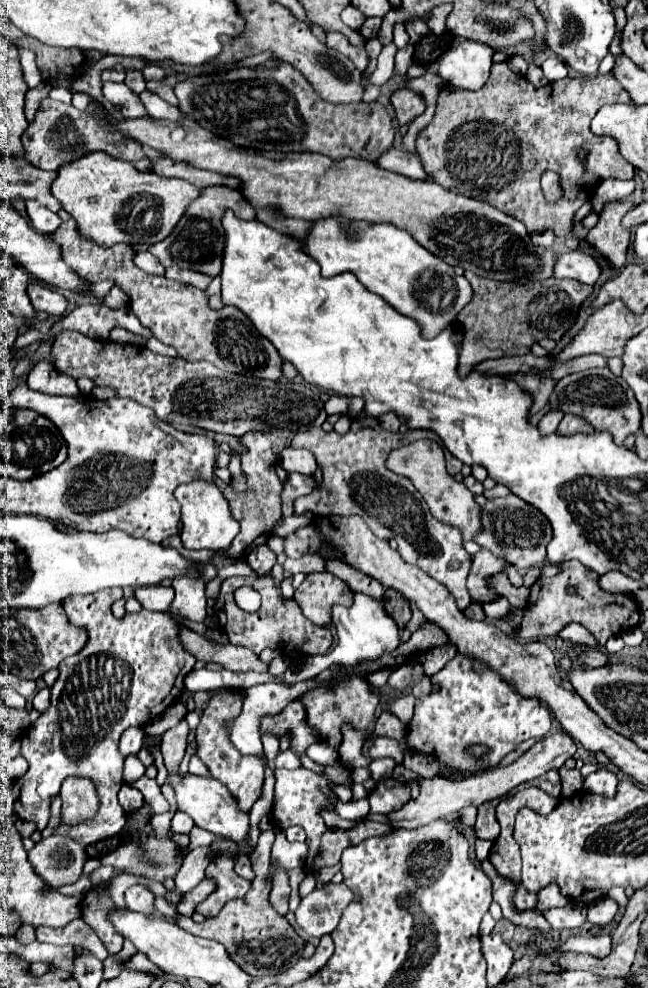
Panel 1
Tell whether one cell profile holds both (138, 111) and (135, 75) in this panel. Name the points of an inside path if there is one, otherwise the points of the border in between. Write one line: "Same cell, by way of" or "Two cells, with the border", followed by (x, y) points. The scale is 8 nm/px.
Two cells, with the border (124, 82), (132, 89), (132, 91), (134, 91), (134, 93), (139, 95)

